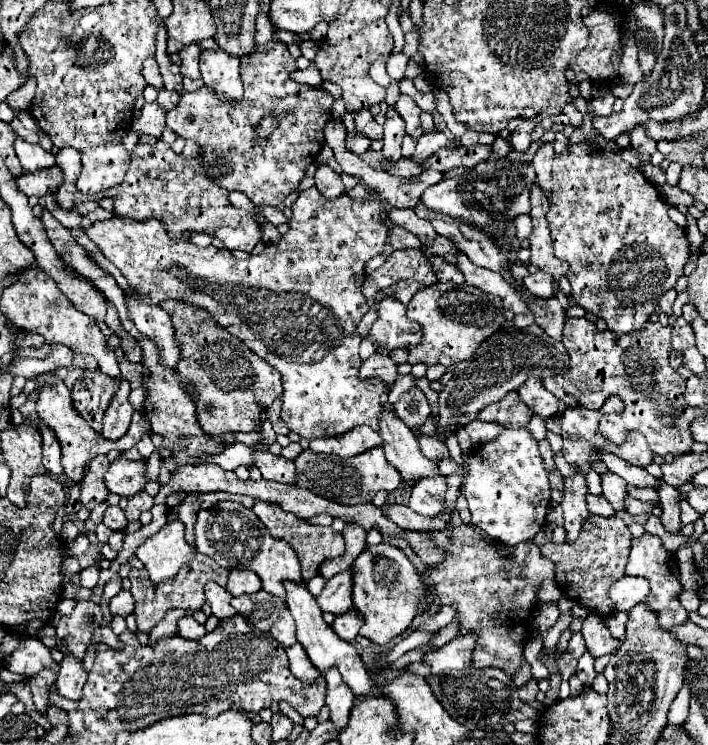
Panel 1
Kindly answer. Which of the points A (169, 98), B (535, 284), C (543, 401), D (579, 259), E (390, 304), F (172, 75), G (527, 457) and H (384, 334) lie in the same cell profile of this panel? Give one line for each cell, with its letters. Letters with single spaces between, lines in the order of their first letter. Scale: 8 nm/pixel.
A
B
C
D
E H
F
G

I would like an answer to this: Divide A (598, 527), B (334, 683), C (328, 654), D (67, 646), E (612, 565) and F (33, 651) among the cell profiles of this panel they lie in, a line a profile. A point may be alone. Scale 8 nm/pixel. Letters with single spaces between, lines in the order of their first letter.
A E
B
C
D
F

